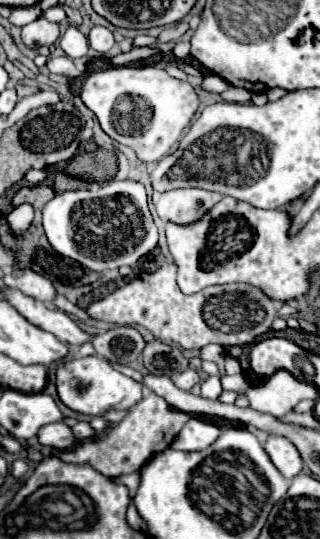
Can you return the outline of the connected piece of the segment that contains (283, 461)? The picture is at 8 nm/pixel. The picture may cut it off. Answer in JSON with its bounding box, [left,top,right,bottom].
[263,436,303,478]

